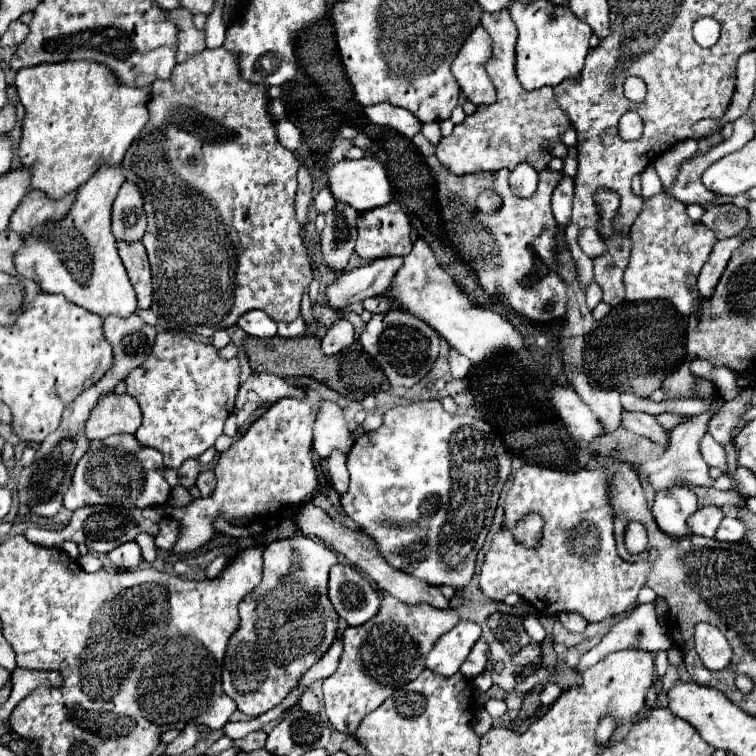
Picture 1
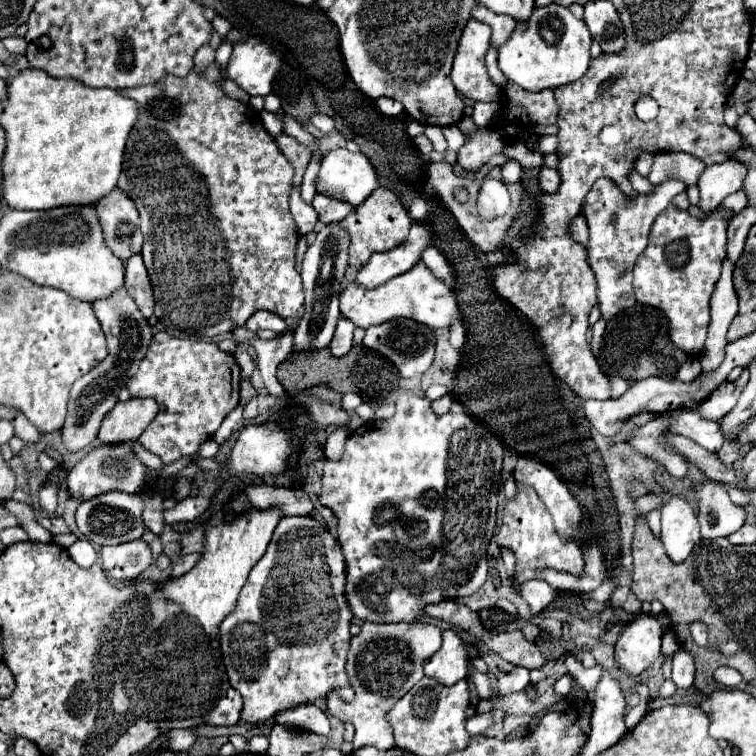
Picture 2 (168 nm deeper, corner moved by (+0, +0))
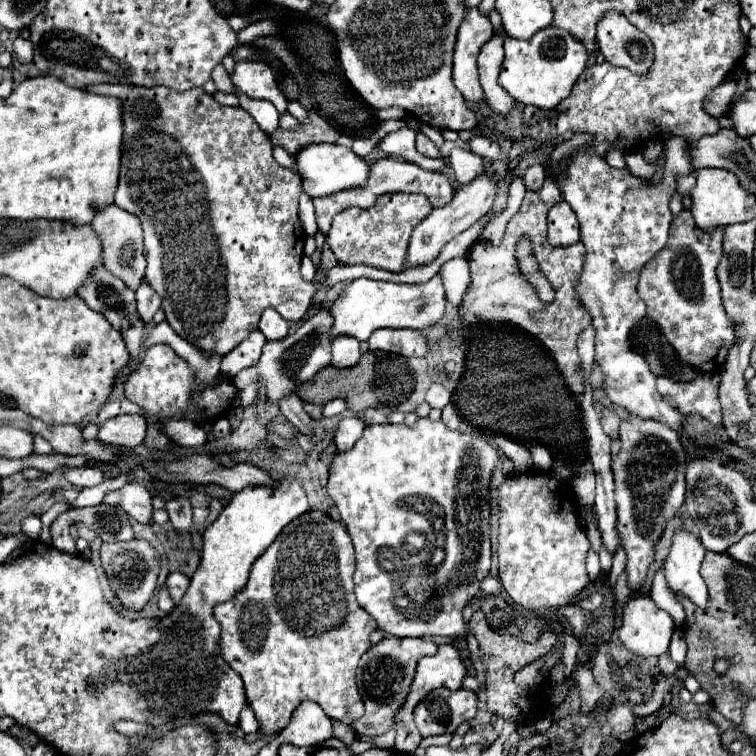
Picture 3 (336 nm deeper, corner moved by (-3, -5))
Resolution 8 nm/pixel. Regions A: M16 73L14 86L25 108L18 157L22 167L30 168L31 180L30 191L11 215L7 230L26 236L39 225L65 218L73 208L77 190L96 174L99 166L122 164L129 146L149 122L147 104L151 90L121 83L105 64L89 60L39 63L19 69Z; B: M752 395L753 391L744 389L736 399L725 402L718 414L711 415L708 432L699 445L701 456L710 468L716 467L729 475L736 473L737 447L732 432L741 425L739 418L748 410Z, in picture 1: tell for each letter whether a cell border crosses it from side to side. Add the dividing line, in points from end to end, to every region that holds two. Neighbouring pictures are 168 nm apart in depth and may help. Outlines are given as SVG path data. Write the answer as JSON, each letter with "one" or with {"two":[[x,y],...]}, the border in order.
{"A":{"two":[[30,190],[40,190],[55,200],[76,190]]},"B":{"two":[[707,432],[725,449],[726,471]]}}

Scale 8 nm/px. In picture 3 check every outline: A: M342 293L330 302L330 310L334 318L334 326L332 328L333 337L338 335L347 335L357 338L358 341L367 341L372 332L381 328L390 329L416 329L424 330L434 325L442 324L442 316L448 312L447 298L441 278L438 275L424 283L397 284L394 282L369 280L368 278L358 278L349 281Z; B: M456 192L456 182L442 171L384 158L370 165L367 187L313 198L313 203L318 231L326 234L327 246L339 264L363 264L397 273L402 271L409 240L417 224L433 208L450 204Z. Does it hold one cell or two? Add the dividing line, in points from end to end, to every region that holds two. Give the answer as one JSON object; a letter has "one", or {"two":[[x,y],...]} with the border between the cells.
{"A":"one","B":{"two":[[433,207],[420,193],[385,194],[367,208],[346,207],[332,219],[325,233]]}}

